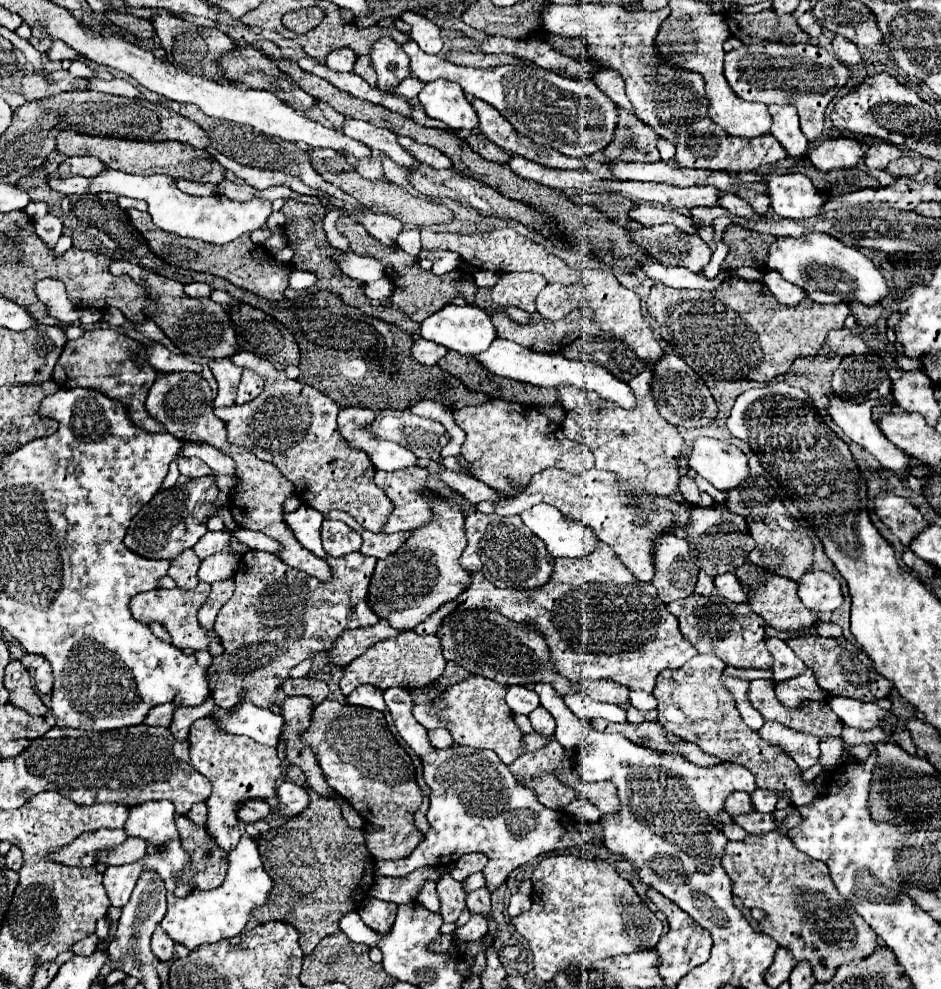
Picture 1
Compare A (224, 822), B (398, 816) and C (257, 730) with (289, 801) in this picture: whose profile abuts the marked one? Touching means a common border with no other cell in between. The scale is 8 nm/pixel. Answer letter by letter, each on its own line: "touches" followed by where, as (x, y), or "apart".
A: touches (277, 788)
B: apart
C: apart

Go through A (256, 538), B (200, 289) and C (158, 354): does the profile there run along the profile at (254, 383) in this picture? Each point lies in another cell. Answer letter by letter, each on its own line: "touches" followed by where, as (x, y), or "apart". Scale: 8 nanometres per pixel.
A: apart
B: apart
C: apart

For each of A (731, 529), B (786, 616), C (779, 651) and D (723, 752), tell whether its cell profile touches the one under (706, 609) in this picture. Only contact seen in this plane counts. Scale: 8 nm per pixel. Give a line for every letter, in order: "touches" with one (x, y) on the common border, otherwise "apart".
A: apart
B: touches (756, 613)
C: touches (769, 651)
D: touches (715, 655)

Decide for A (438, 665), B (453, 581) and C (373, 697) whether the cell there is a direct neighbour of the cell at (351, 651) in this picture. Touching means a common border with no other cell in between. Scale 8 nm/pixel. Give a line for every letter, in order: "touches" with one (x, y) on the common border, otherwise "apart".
A: touches (371, 646)
B: touches (391, 625)
C: apart

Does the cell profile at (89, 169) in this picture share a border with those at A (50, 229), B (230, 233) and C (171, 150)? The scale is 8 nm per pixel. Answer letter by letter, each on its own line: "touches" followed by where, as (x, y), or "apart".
A: apart
B: touches (99, 174)
C: touches (92, 156)

